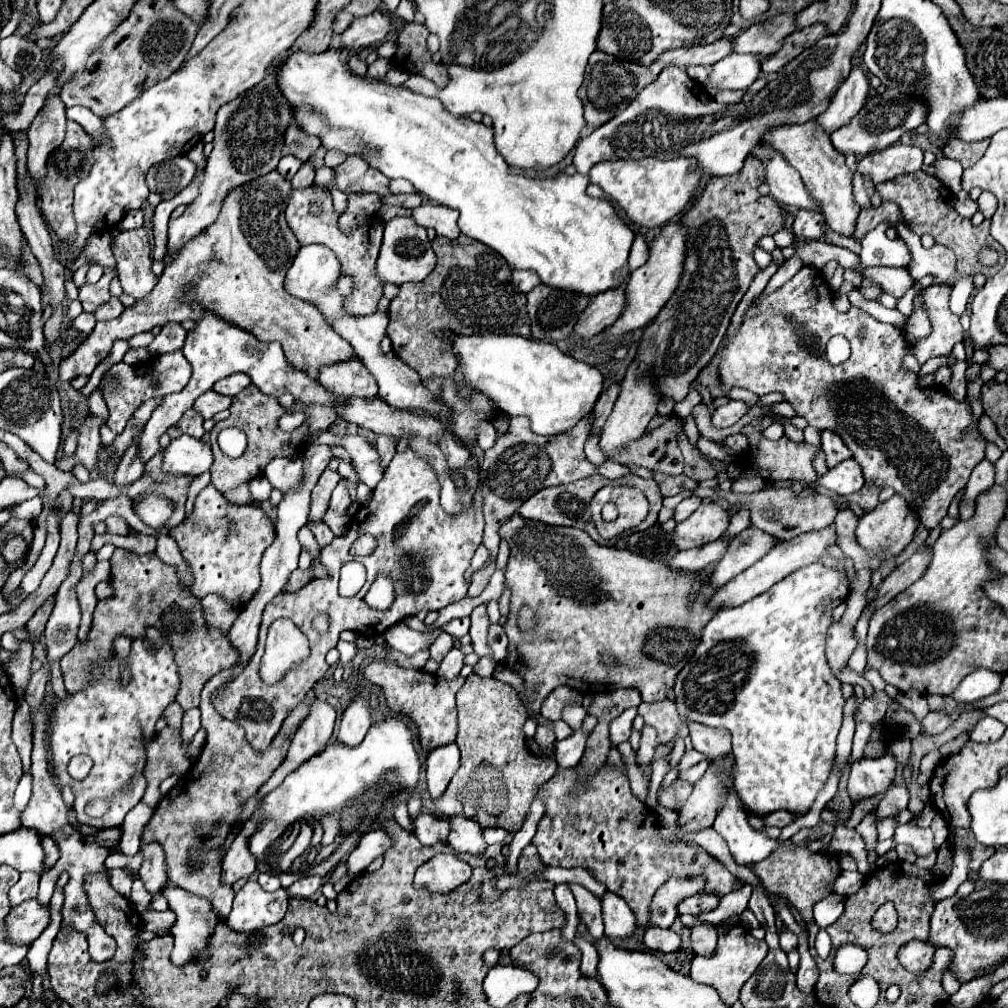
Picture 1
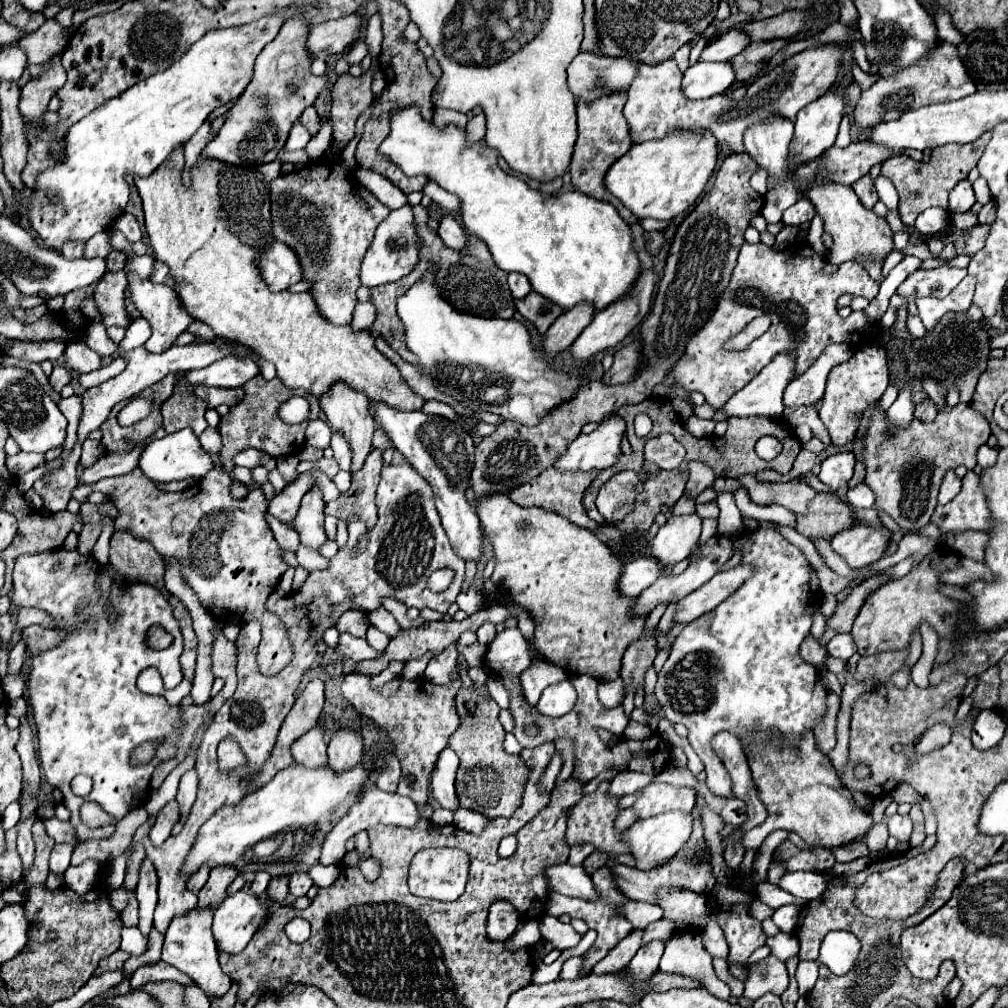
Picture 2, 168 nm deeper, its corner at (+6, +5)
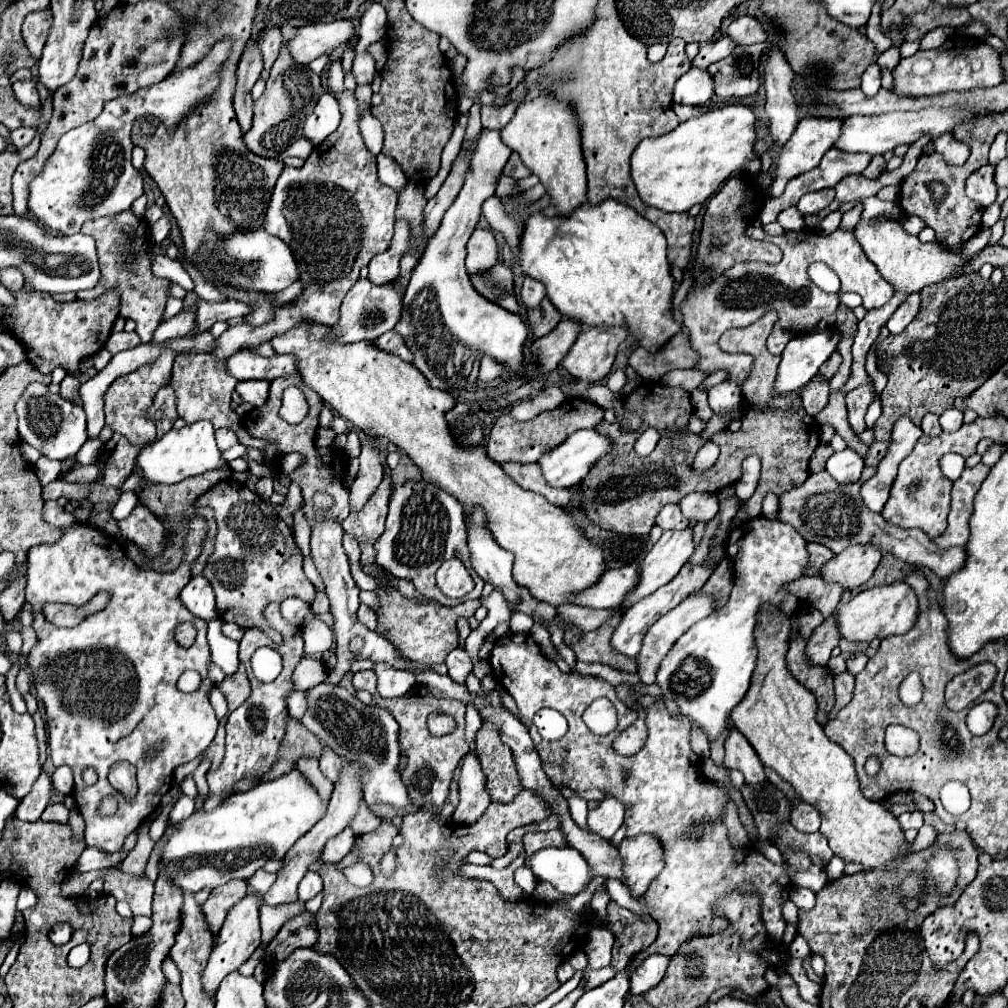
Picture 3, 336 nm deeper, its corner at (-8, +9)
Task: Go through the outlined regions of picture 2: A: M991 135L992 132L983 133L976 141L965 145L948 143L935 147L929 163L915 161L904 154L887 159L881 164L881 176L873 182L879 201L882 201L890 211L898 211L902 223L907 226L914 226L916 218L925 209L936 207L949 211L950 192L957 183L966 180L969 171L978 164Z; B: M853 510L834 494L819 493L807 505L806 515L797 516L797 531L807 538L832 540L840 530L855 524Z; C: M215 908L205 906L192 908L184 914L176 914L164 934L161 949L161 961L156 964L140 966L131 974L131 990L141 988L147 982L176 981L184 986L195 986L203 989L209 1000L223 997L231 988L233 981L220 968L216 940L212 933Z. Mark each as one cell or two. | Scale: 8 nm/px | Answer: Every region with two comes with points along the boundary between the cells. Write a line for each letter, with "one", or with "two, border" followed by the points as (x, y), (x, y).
A: two, border (881, 176), (885, 176), (893, 185), (898, 196), (898, 210)
B: one
C: two, border (161, 960), (187, 974), (198, 986)

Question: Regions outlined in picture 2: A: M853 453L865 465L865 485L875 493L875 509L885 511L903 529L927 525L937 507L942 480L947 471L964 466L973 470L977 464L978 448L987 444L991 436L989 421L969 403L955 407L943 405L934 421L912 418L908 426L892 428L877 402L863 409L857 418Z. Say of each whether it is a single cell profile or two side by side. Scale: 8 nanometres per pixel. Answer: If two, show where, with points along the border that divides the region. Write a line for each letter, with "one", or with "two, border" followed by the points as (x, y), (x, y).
A: one

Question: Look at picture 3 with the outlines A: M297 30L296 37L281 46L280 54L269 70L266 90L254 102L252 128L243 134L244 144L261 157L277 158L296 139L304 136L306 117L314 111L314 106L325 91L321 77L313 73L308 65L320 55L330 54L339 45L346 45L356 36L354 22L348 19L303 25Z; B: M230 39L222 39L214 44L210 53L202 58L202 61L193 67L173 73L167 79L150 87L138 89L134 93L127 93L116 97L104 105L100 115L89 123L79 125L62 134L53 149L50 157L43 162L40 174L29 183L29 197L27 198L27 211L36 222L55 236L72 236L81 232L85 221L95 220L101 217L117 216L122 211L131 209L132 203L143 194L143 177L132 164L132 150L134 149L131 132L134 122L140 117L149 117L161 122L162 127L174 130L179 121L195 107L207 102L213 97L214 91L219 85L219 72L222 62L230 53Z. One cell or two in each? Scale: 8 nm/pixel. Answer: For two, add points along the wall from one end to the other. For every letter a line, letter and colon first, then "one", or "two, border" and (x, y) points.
A: two, border (285, 44), (289, 55), (299, 63), (307, 66)
B: one

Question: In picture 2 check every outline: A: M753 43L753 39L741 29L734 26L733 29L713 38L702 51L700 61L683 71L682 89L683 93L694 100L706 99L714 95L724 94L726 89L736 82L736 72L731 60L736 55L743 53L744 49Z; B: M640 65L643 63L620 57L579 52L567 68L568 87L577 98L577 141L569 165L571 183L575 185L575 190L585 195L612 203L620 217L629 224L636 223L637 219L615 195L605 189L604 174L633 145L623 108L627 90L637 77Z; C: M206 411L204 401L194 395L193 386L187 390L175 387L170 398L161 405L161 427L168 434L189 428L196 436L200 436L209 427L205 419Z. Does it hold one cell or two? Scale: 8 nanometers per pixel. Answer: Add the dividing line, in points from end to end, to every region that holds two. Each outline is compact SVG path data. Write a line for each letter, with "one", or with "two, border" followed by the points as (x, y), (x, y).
A: two, border (700, 60), (715, 60), (730, 60)
B: two, border (626, 92), (601, 96), (592, 103), (577, 100)
C: one

